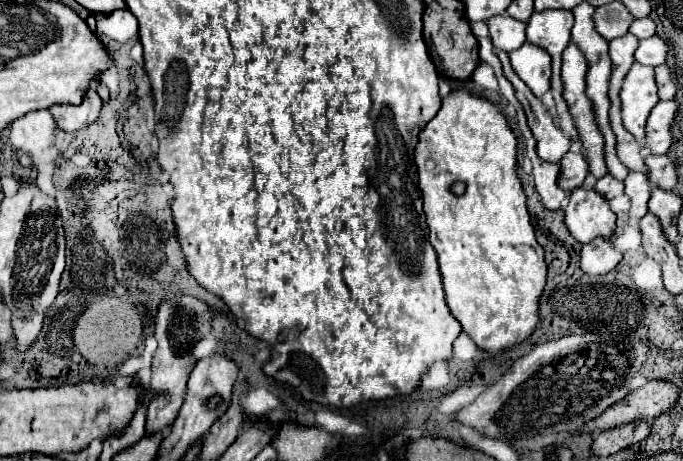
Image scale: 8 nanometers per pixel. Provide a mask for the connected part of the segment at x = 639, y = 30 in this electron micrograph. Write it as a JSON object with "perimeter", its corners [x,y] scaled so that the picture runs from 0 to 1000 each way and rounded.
{"perimeter":[[[941,39],[941,43],[927,43],[927,52],[921,56],[921,69],[927,78],[933,78],[936,87],[941,82],[953,82],[959,78],[959,48],[953,39]]]}

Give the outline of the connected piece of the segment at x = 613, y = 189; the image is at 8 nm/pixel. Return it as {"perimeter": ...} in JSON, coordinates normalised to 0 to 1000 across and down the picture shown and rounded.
{"perimeter":[[[889,377],[889,382],[883,382],[880,390],[874,390],[871,416],[883,421],[883,430],[895,434],[895,430],[912,421],[912,395],[909,395],[909,390],[900,390],[900,386],[895,386],[895,382]]]}

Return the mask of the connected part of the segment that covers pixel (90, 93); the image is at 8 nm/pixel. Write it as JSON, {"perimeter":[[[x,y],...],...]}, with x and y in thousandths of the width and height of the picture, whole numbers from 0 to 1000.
{"perimeter":[[[133,182],[127,191],[127,204],[122,213],[119,226],[107,230],[107,226],[83,226],[83,230],[75,230],[75,247],[83,265],[83,273],[95,286],[110,286],[110,282],[119,282],[124,273],[130,273],[142,252],[145,252],[145,239],[148,239],[148,213],[139,195],[139,187]]]}

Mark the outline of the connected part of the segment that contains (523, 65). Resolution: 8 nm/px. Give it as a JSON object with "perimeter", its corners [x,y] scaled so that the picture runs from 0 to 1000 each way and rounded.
{"perimeter":[[[769,91],[760,108],[751,108],[745,126],[754,161],[777,191],[786,213],[792,213],[804,195],[807,121],[798,108]]]}

